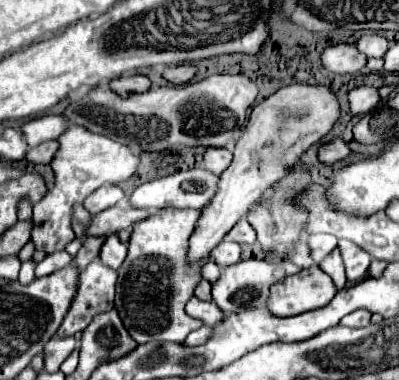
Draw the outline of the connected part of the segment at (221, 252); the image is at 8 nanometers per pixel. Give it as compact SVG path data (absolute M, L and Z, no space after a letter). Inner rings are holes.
M223 241L223 243L219 243L219 245L211 251L211 259L213 259L219 267L229 267L229 265L233 265L233 263L237 263L237 261L241 259L241 245Z

